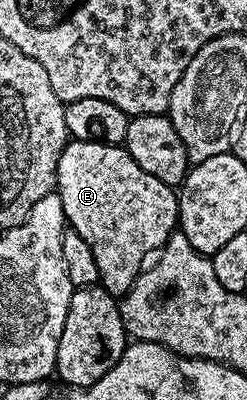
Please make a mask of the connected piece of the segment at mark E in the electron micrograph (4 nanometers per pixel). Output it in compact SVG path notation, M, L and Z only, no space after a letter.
M70 141L59 156L56 194L63 200L66 223L91 247L95 264L99 264L100 286L108 294L123 296L133 287L141 275L149 253L160 251L171 235L178 229L178 191L172 186L155 180L151 172L143 172L135 160L125 151L124 145L108 146L106 142Z

